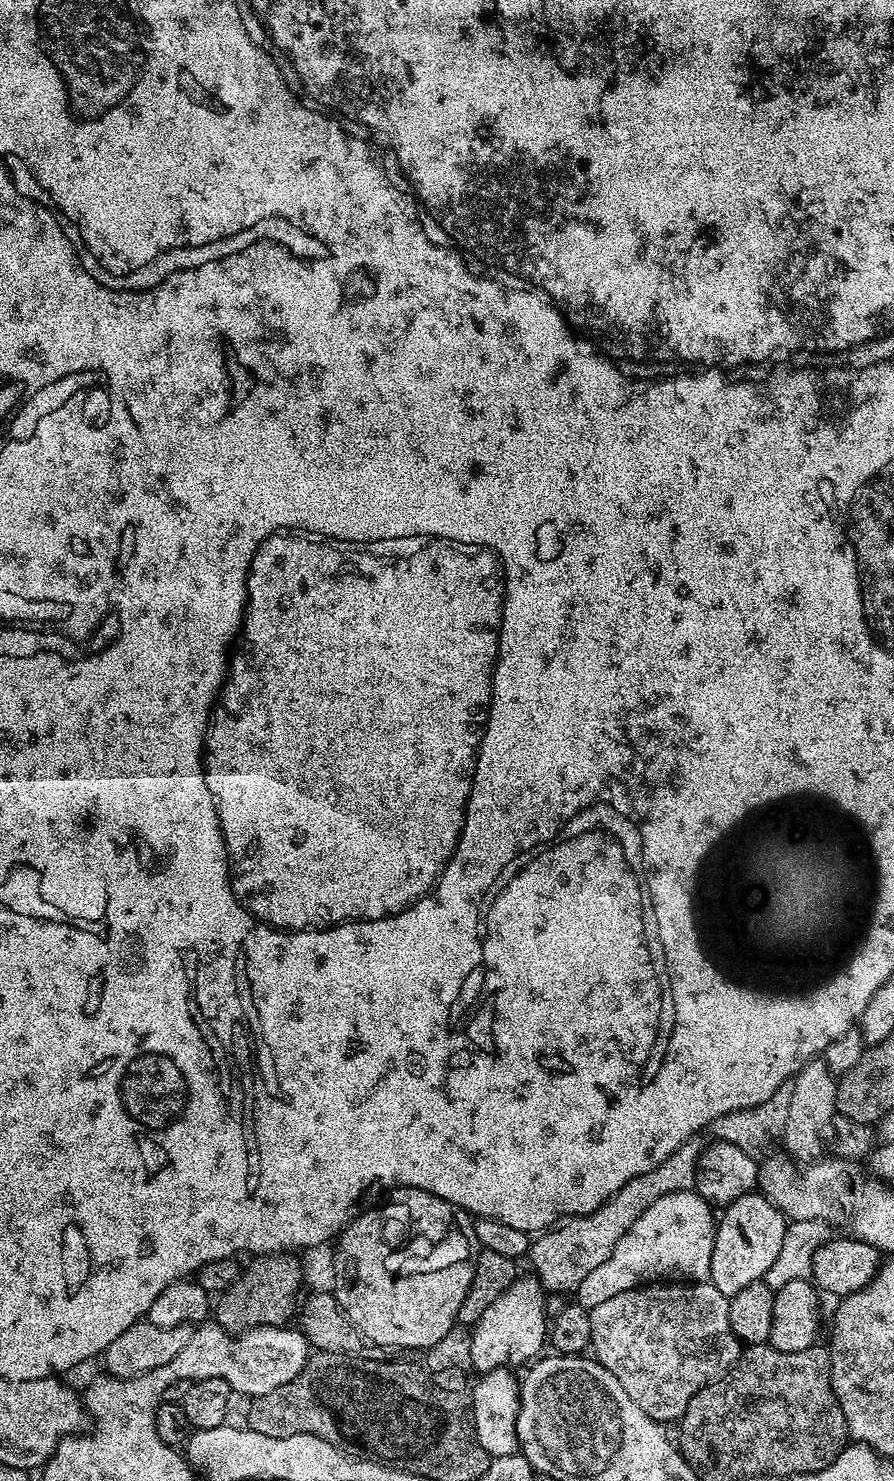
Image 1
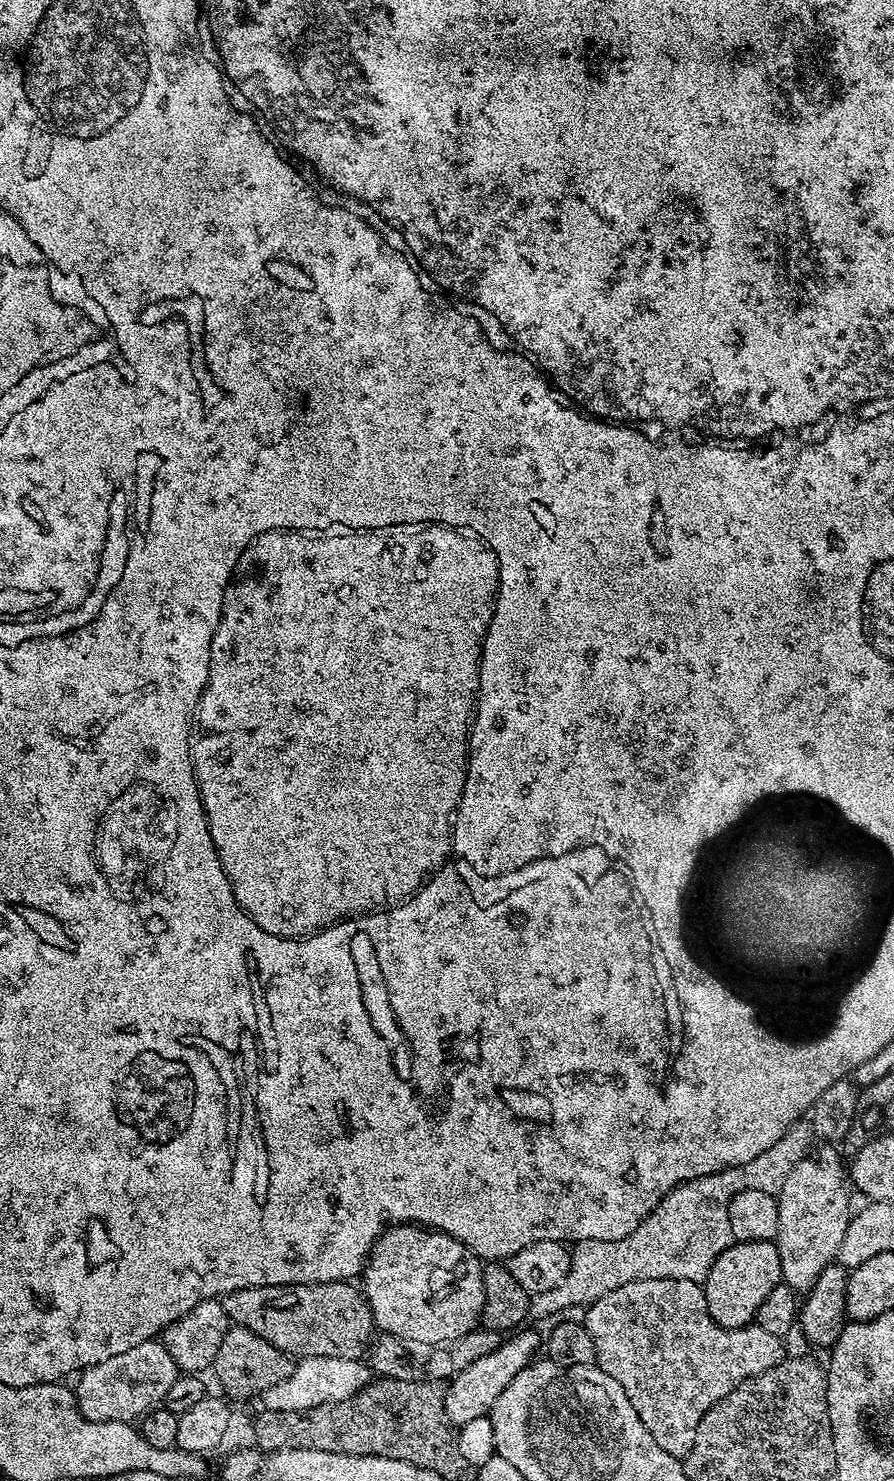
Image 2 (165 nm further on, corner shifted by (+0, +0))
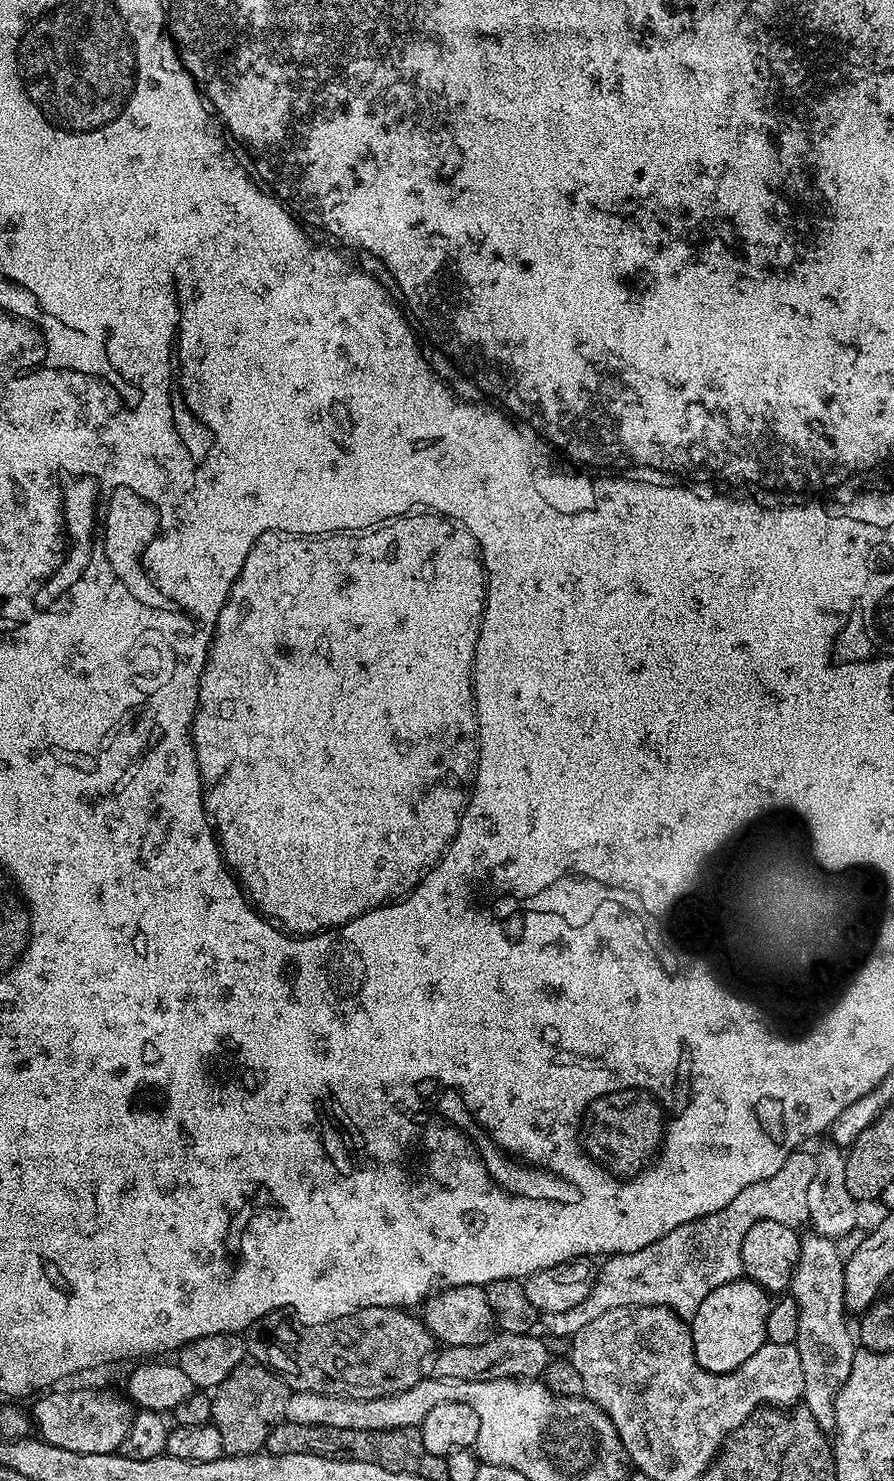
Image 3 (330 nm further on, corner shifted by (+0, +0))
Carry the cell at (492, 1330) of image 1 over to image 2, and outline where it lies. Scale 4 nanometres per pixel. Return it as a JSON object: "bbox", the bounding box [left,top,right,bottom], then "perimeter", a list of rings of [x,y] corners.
{"bbox":[444,1331,542,1426],"perimeter":[[[517,1331],[501,1339],[498,1347],[490,1350],[490,1354],[482,1354],[482,1358],[478,1358],[476,1362],[470,1362],[466,1370],[462,1370],[447,1381],[444,1388],[444,1412],[448,1415],[449,1424],[459,1426],[466,1422],[474,1422],[474,1418],[488,1416],[494,1402],[498,1402],[498,1394],[502,1394],[506,1386],[510,1386],[510,1382],[521,1370],[533,1363],[537,1355],[536,1347],[538,1349],[541,1347],[542,1340],[540,1336],[538,1338],[534,1333],[524,1331]]]}

